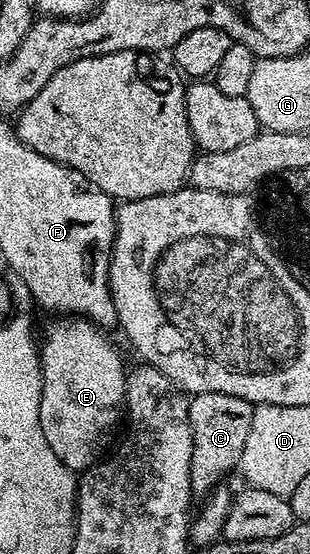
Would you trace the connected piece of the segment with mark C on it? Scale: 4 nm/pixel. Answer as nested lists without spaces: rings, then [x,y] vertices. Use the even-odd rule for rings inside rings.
[[[200,393],[190,399],[188,417],[192,429],[192,465],[190,489],[195,496],[205,497],[223,482],[230,470],[242,462],[244,445],[252,429],[255,404],[228,393]]]

